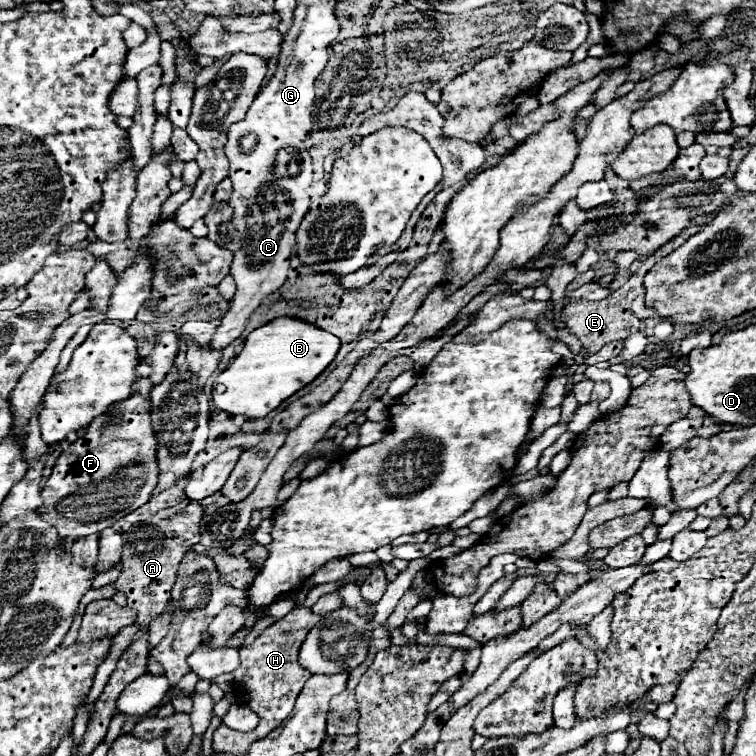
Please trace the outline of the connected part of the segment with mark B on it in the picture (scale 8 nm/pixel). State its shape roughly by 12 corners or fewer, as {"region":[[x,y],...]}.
{"region":[[294,316],[252,330],[214,380],[218,410],[264,418],[340,340]]}

